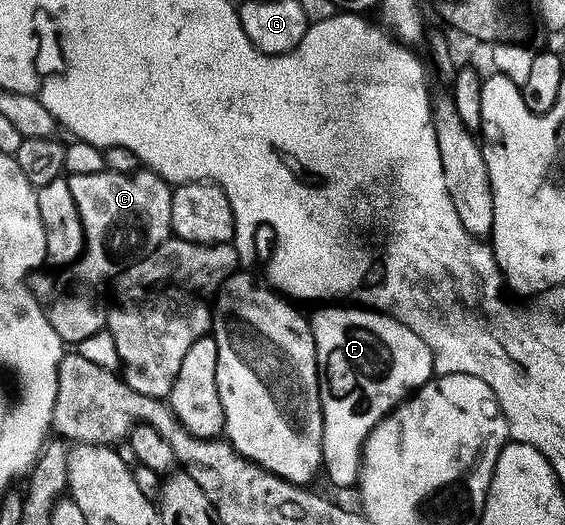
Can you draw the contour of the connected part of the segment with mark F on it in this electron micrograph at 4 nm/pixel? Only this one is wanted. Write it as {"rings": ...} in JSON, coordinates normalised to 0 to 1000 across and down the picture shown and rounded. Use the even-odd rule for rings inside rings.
{"rings":[[[609,579],[575,583],[559,606],[556,598],[552,613],[573,794],[570,895],[591,924],[628,928],[644,842],[690,783],[766,718],[765,667],[722,619],[685,594],[664,587],[614,590]]]}

